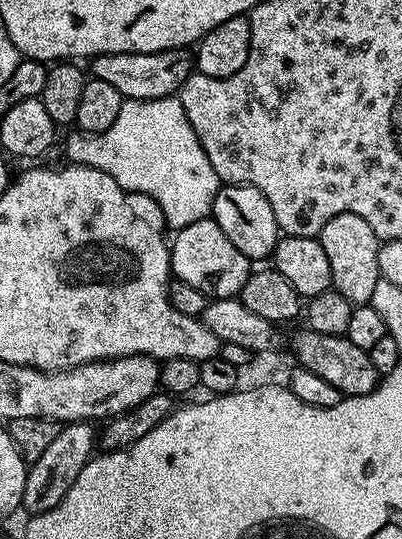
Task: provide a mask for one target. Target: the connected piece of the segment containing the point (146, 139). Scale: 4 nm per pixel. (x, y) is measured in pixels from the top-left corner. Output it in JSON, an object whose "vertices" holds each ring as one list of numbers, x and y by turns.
{"vertices":[[176,95,154,100,126,100,115,122,106,132,91,134,73,130,65,140,65,156,66,161,103,170,103,174,111,174,111,178,115,178,115,182,119,182,119,186,123,186,125,192,130,194,138,192,141,196,150,196,157,203,162,218,173,227,173,230,191,226,191,222,204,220,212,213,219,187,215,166,211,166]]}

